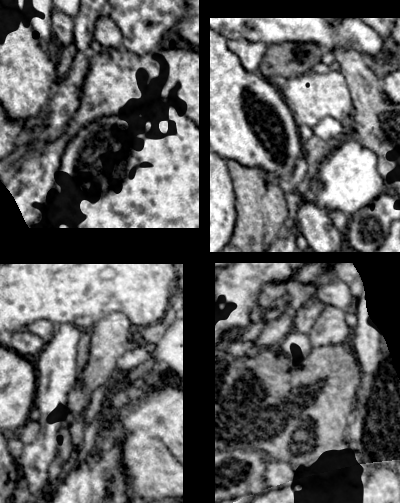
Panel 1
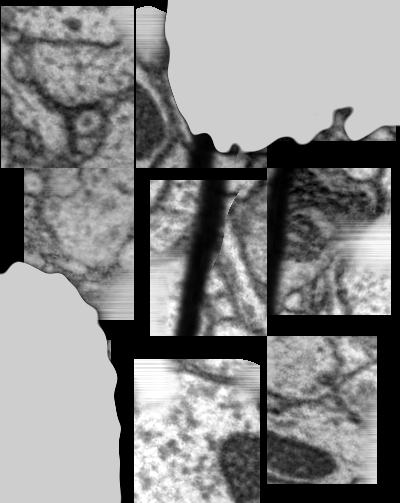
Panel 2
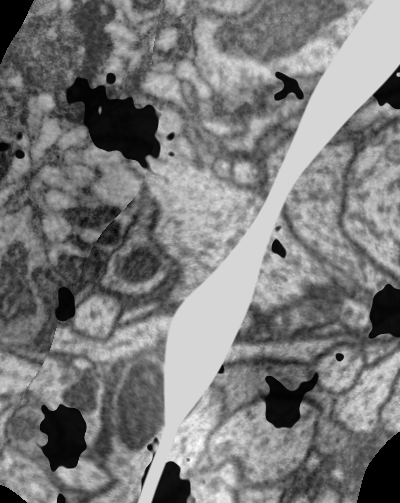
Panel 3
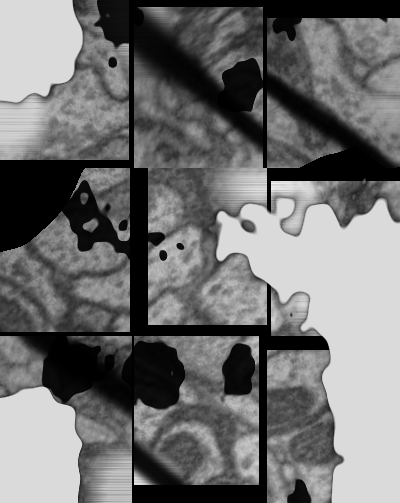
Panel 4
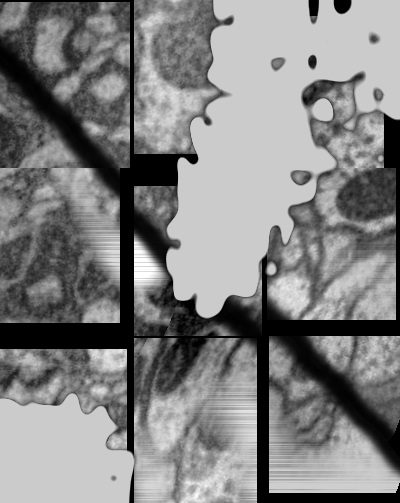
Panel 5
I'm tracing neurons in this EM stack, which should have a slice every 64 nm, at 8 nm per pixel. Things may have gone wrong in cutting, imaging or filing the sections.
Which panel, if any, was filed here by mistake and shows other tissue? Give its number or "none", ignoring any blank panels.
none

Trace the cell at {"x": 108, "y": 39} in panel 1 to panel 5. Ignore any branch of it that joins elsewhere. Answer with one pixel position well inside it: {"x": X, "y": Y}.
{"x": 291, "y": 251}

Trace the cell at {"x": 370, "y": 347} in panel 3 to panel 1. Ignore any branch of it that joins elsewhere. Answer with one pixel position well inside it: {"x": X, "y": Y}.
{"x": 62, "y": 26}

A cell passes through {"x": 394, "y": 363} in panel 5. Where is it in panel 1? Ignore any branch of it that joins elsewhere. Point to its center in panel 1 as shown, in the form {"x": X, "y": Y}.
{"x": 8, "y": 56}

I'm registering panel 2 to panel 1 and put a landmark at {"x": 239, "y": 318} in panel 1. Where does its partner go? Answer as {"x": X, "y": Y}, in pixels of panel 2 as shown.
{"x": 361, "y": 277}

